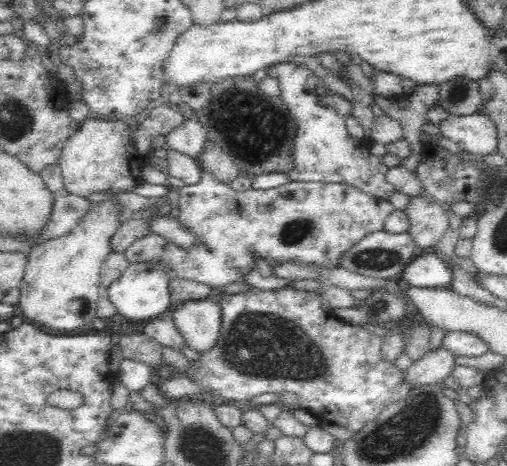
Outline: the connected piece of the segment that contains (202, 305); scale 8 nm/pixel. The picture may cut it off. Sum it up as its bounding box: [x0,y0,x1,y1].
[169,297,223,353]

